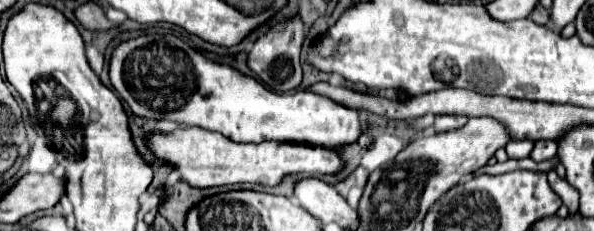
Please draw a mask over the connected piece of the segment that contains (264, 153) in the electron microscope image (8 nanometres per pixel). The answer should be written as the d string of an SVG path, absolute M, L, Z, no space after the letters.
M199 127L175 129L171 133L153 131L145 135L145 145L159 161L167 161L181 173L181 181L191 187L221 187L237 183L261 183L277 185L285 175L291 173L337 173L343 167L343 161L333 149L321 145L299 145L299 143L281 143L281 141L263 141L263 143L237 143L219 133L211 133Z

